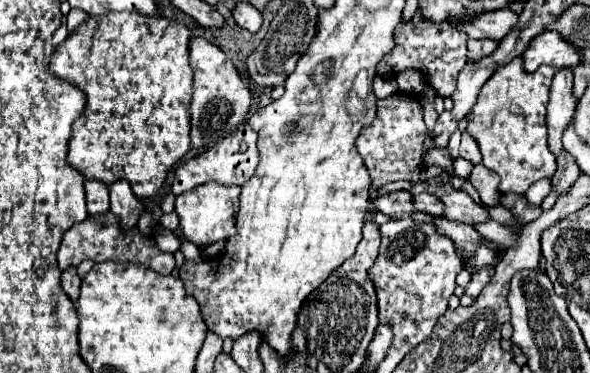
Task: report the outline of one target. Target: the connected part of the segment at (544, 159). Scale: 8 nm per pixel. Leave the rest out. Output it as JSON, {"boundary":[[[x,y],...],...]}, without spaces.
{"boundary":[[[513,58],[509,64],[499,66],[499,70],[495,70],[495,74],[485,82],[473,110],[467,114],[467,132],[477,140],[483,164],[501,178],[501,192],[511,190],[525,194],[533,182],[551,178],[557,170],[555,154],[551,154],[547,146],[545,126],[553,74],[555,68],[551,66],[539,66],[539,70],[529,74],[523,68],[523,58]]]}

